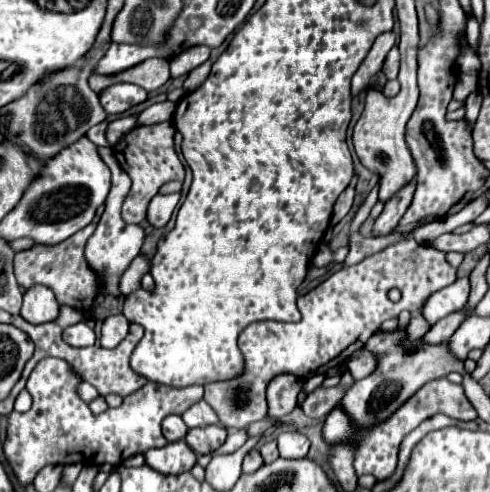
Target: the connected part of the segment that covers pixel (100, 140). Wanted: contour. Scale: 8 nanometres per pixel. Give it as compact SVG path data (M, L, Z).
M103 121L103 125L95 125L87 131L87 137L95 143L95 145L107 145L105 141L105 129L107 129L107 123Z

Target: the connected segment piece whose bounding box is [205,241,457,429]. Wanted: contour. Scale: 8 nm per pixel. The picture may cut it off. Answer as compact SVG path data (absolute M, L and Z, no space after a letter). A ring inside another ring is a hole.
M405 241L367 257L353 267L345 267L297 298L301 313L299 323L251 323L251 327L239 335L239 349L245 357L245 373L235 381L207 383L205 401L215 409L223 427L245 429L249 423L267 415L265 391L273 377L291 373L299 379L309 379L325 371L329 363L333 367L343 359L347 361L353 349L361 349L383 321L397 317L403 309L413 313L431 293L451 285L455 279L455 269L447 263L443 251ZM393 287L401 291L399 303L391 303L387 299L387 291Z

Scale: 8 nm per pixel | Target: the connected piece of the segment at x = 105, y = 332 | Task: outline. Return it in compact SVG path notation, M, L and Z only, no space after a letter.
M111 315L103 321L103 329L101 329L101 347L117 347L121 337L125 337L129 331L129 321L125 319L125 315Z

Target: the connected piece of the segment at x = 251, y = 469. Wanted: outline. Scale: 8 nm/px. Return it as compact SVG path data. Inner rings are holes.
M251 449L251 453L243 461L243 473L255 473L255 469L259 469L261 465L263 465L261 453L255 451L255 449Z

